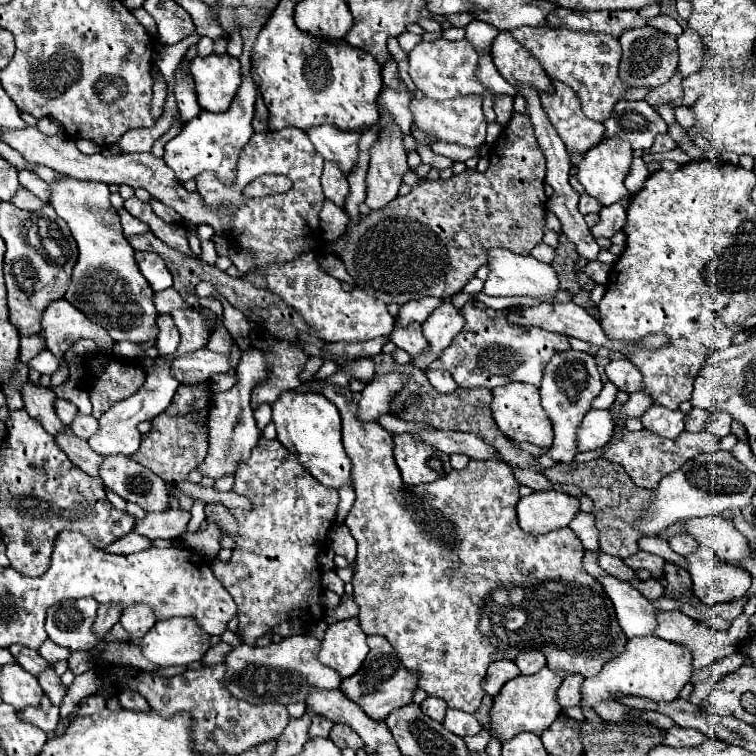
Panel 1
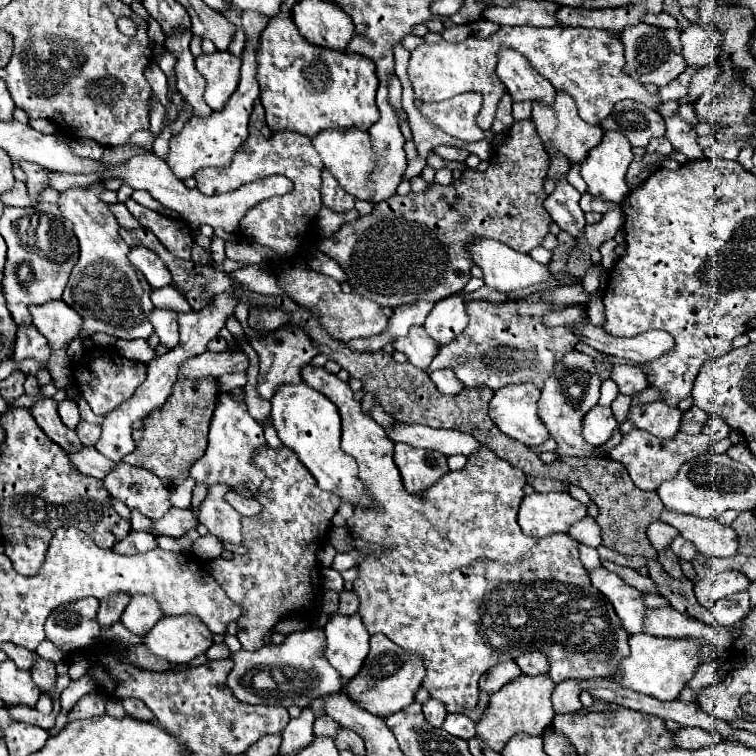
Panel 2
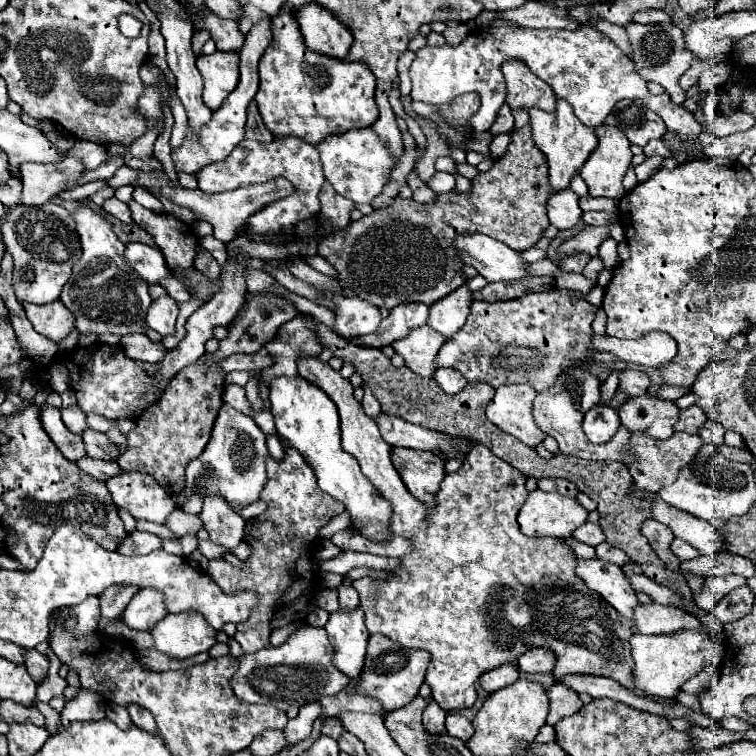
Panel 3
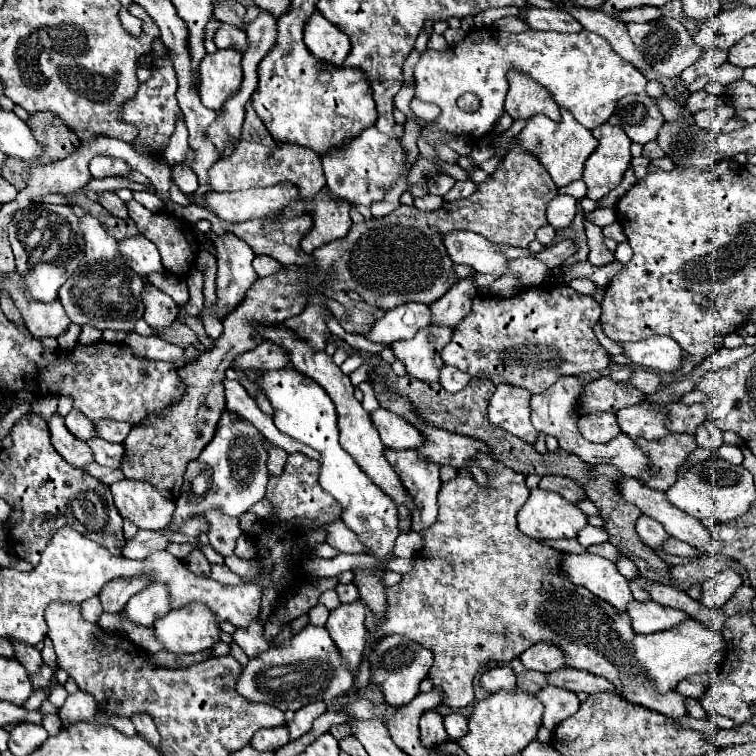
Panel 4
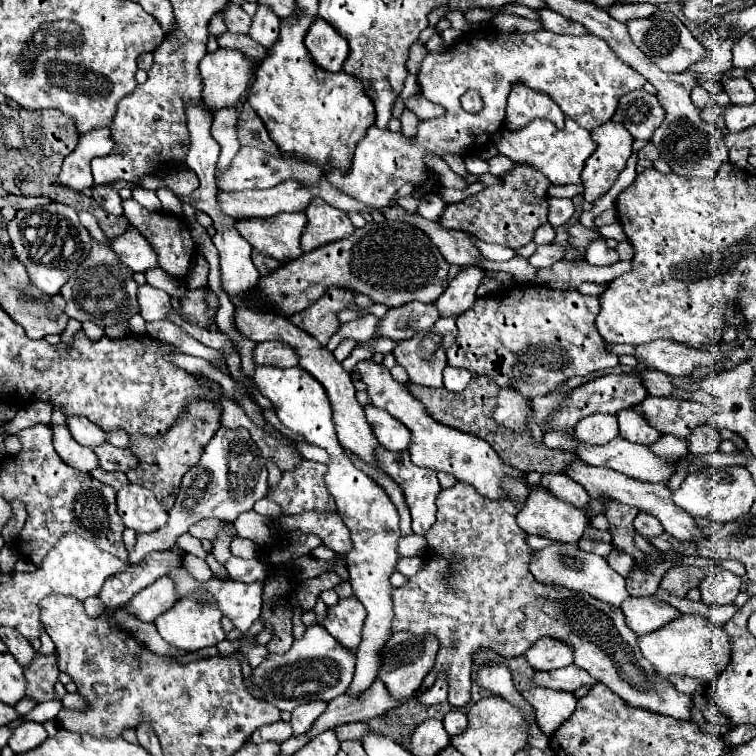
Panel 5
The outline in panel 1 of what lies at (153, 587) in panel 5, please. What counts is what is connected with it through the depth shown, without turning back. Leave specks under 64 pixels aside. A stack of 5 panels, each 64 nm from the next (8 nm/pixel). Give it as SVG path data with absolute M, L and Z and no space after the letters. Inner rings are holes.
M130 606L130 610L122 612L120 624L128 632L130 640L138 642L156 624L156 618L154 618L154 614L150 614L148 606Z

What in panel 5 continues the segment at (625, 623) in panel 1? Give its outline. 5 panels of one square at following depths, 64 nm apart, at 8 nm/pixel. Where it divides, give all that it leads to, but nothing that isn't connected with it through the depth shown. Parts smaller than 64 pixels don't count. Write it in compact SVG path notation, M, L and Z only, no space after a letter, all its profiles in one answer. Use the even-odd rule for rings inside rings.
M556 542L544 550L538 550L530 564L530 570L534 572L534 576L540 582L546 582L552 586L566 586L566 588L578 590L578 592L588 592L594 598L614 604L618 608L630 596L626 590L626 580L618 572L610 570L610 564L606 562L606 558L602 558L598 554L584 552L576 544L558 544Z

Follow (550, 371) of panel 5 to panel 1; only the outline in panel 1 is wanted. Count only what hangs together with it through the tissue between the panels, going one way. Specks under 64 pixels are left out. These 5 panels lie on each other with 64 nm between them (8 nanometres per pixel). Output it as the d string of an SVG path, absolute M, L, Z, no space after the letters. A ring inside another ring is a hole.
M470 300L460 310L466 324L454 342L442 352L442 356L427 368L448 370L462 388L496 388L506 382L526 382L540 386L542 370L550 362L554 352L568 350L568 336L546 332L542 328L522 328L506 322L504 310L492 310L478 300Z

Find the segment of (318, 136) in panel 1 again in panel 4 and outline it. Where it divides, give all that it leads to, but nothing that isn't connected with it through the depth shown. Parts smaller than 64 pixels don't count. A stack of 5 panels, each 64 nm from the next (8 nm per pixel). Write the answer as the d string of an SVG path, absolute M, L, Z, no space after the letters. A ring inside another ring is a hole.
M370 126L360 136L350 138L348 142L342 142L342 146L334 146L322 154L322 168L332 194L348 200L350 204L370 206L372 202L382 200L384 192L406 170L406 156L398 138L390 138Z

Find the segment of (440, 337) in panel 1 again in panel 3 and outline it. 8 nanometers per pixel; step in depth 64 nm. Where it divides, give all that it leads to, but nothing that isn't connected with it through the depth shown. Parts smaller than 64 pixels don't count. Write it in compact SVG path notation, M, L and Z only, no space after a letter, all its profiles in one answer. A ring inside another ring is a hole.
M466 286L454 290L450 296L430 306L428 326L440 332L446 340L450 340L466 324L466 318L470 314L470 302L472 302L472 292Z

